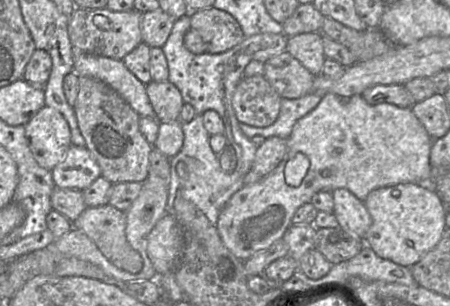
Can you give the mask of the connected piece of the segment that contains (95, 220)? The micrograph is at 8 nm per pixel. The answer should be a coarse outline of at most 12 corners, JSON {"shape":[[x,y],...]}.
{"shape":[[87,207],[73,222],[119,269],[141,271],[126,212]]}

